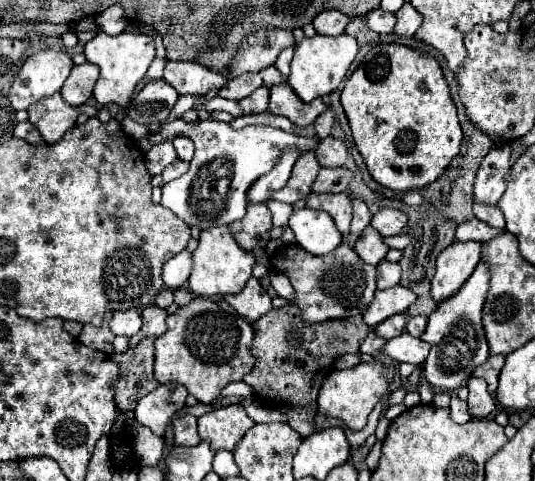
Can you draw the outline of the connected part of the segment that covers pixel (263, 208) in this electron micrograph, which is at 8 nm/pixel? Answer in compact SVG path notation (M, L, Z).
M251 203L247 205L247 213L243 219L233 221L231 231L237 239L237 243L245 249L245 251L255 251L257 247L265 247L267 245L267 231L271 231L273 223L271 223L271 211L267 209L267 205L261 203Z

